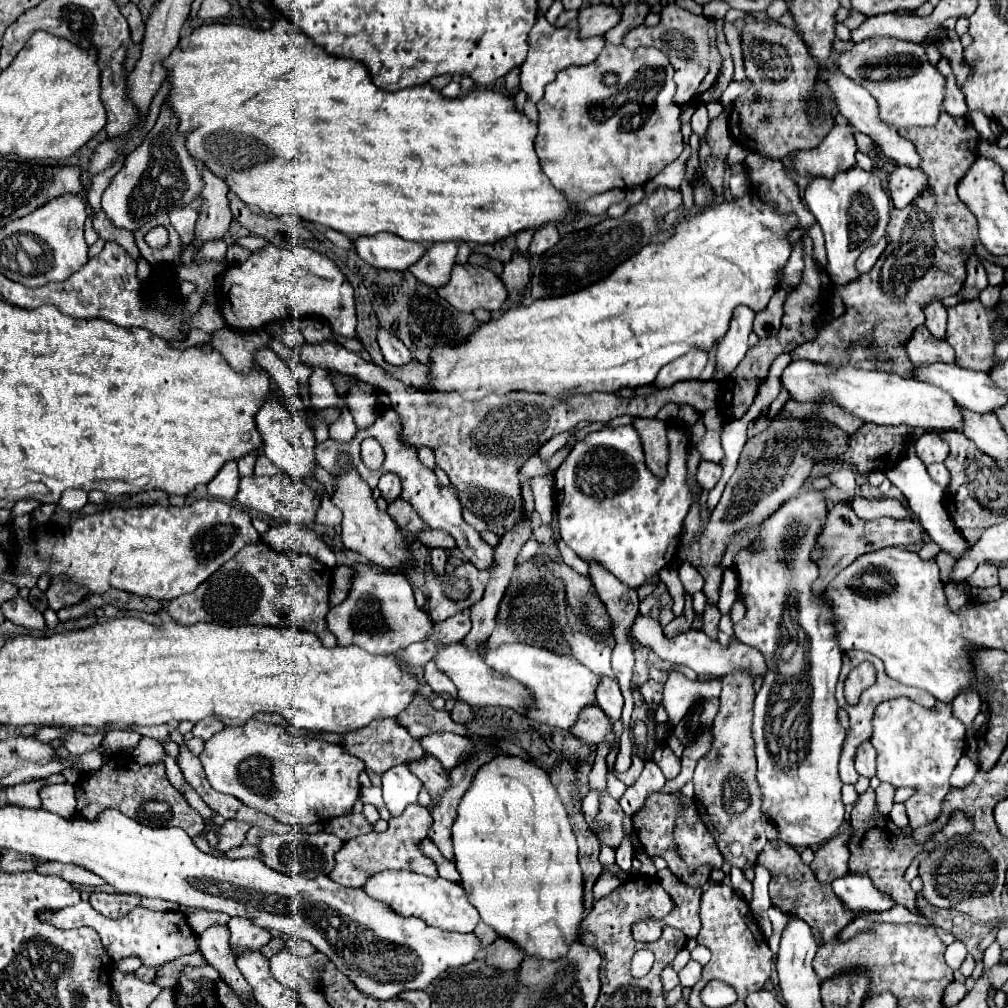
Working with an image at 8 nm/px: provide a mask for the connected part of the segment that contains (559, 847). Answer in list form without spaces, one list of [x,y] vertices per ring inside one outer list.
[[[497,754],[491,762],[483,764],[477,774],[473,776],[471,788],[465,792],[465,796],[459,802],[457,808],[457,820],[453,824],[453,852],[455,852],[455,866],[461,874],[461,886],[467,892],[469,902],[479,910],[481,920],[485,924],[489,924],[491,928],[495,928],[497,936],[509,938],[513,940],[517,946],[521,946],[525,950],[525,954],[537,954],[545,960],[555,960],[567,954],[567,946],[569,942],[577,940],[581,934],[581,912],[583,912],[583,874],[577,862],[577,840],[573,836],[571,830],[571,822],[569,822],[569,814],[551,782],[551,776],[545,768],[541,768],[535,760],[527,760],[527,758],[519,758],[519,756],[507,756],[507,754]]]

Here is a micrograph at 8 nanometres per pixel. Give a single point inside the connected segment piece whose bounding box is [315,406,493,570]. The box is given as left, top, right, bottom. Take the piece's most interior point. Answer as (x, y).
(437, 505)

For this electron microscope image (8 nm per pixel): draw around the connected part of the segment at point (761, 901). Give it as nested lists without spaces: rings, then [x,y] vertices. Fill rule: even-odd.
[[[755,866],[755,878],[753,878],[753,898],[749,900],[751,904],[751,912],[755,918],[759,918],[765,910],[771,908],[769,902],[769,892],[767,892],[767,884],[769,884],[769,872],[765,866]]]

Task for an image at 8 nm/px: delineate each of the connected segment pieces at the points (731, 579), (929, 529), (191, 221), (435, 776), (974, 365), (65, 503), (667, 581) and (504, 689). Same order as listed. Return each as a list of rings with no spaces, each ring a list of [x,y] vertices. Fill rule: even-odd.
[[[725,568],[723,584],[721,584],[721,590],[719,590],[719,604],[717,604],[721,614],[731,612],[731,606],[735,604],[735,598],[737,598],[737,588],[739,588],[737,574],[731,568]]]
[[[913,446],[907,448],[905,460],[901,460],[895,468],[891,468],[891,470],[887,472],[887,478],[905,494],[911,512],[919,518],[919,522],[923,524],[925,532],[931,536],[933,542],[937,542],[937,544],[941,546],[943,552],[947,552],[947,554],[951,554],[953,558],[959,560],[959,558],[963,558],[963,556],[971,550],[971,546],[963,540],[963,536],[959,536],[959,532],[957,532],[953,520],[947,516],[945,504],[943,504],[943,490],[941,490],[941,486],[935,484],[935,482],[929,478],[929,474],[927,474],[923,462],[915,456],[915,448],[913,448]]]
[[[181,208],[181,210],[171,212],[169,218],[171,218],[171,224],[177,228],[183,244],[191,244],[193,228],[195,228],[195,222],[199,218],[199,212],[195,208]]]
[[[427,754],[423,760],[419,760],[419,764],[407,764],[407,766],[425,784],[425,788],[429,790],[433,802],[437,802],[439,796],[447,788],[447,772],[439,764],[439,760],[435,760],[431,754]]]
[[[965,300],[957,306],[949,308],[949,322],[947,322],[947,334],[945,340],[947,344],[953,346],[955,350],[955,364],[961,368],[969,370],[983,370],[989,372],[993,366],[993,346],[995,346],[995,334],[993,334],[993,320],[995,320],[997,310],[985,310],[979,300]]]
[[[65,490],[59,500],[59,506],[69,512],[77,512],[85,504],[87,504],[87,492],[83,492],[83,490]]]
[[[669,564],[667,568],[663,568],[659,574],[659,582],[663,582],[673,598],[673,614],[679,616],[683,612],[683,604],[685,604],[685,598],[683,598],[683,586],[679,582],[679,576],[677,576],[677,564]]]
[[[463,642],[455,644],[439,644],[439,654],[435,654],[435,666],[445,672],[455,688],[457,688],[457,698],[471,704],[471,706],[509,706],[515,708],[517,712],[523,712],[523,706],[529,702],[529,692],[515,680],[501,676],[493,668],[485,664],[485,660],[479,656],[479,652],[471,652]]]

